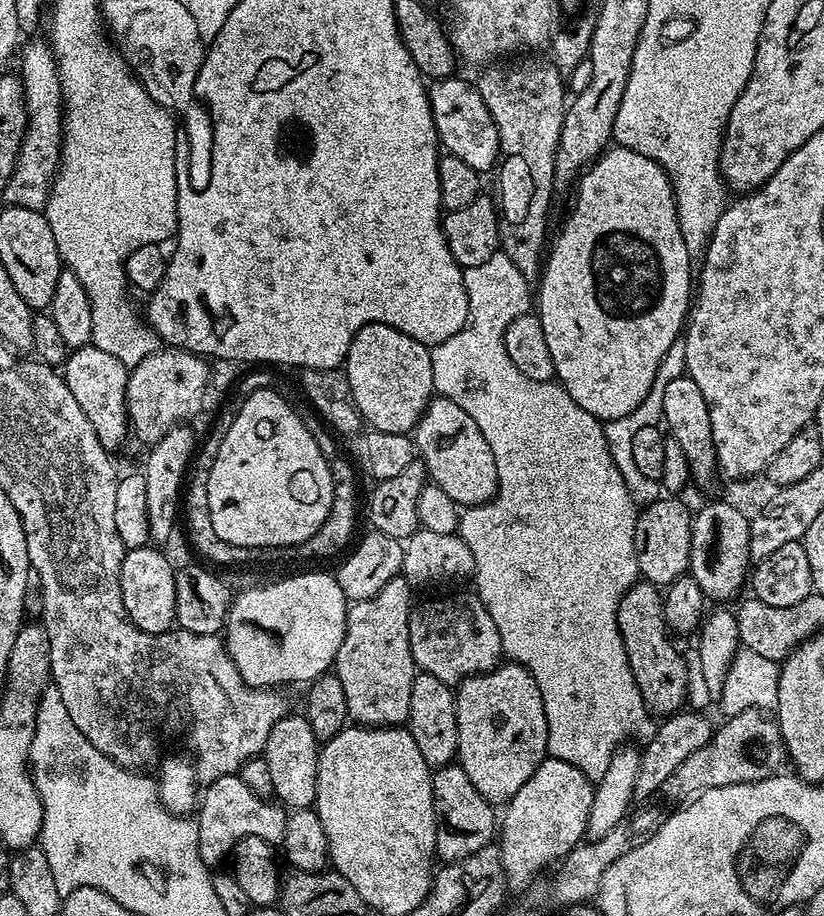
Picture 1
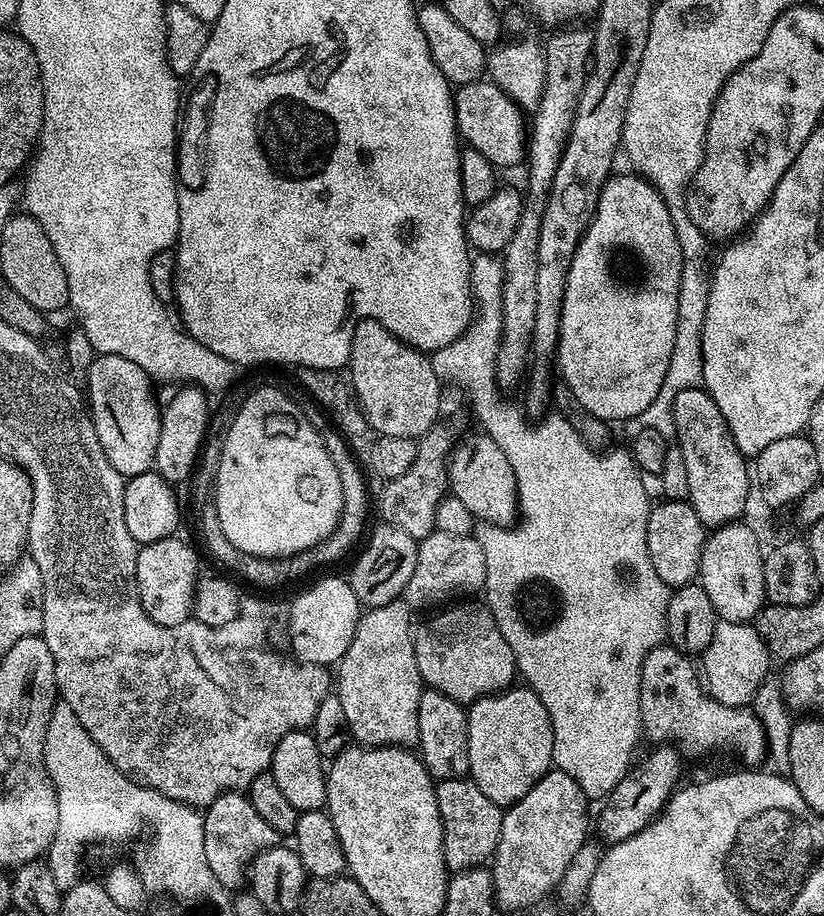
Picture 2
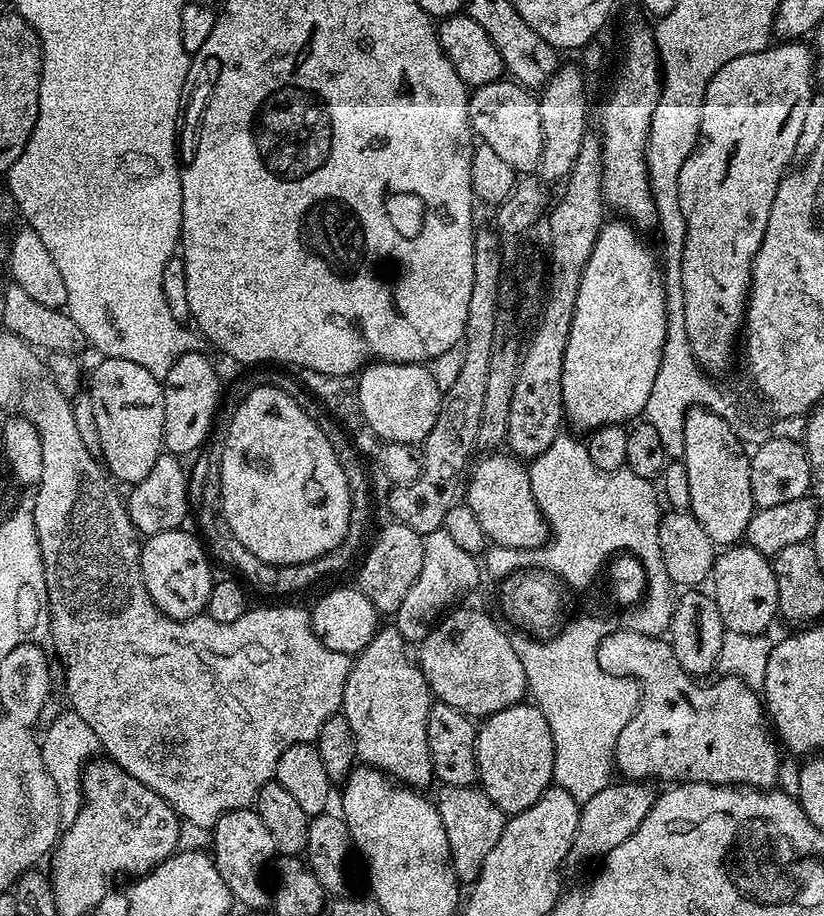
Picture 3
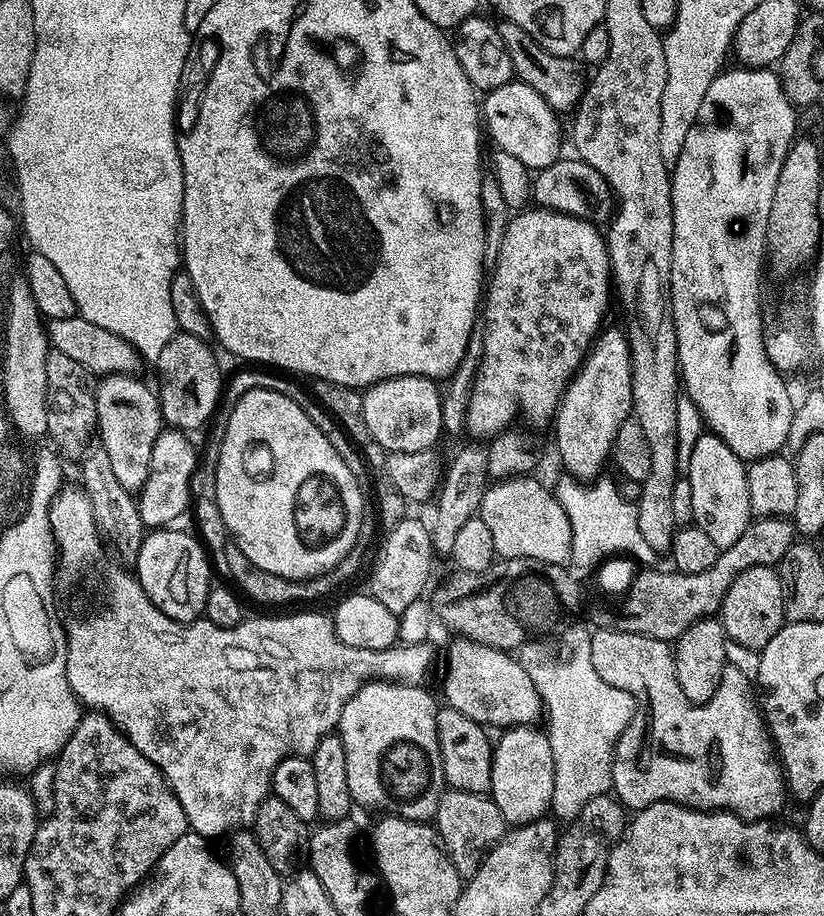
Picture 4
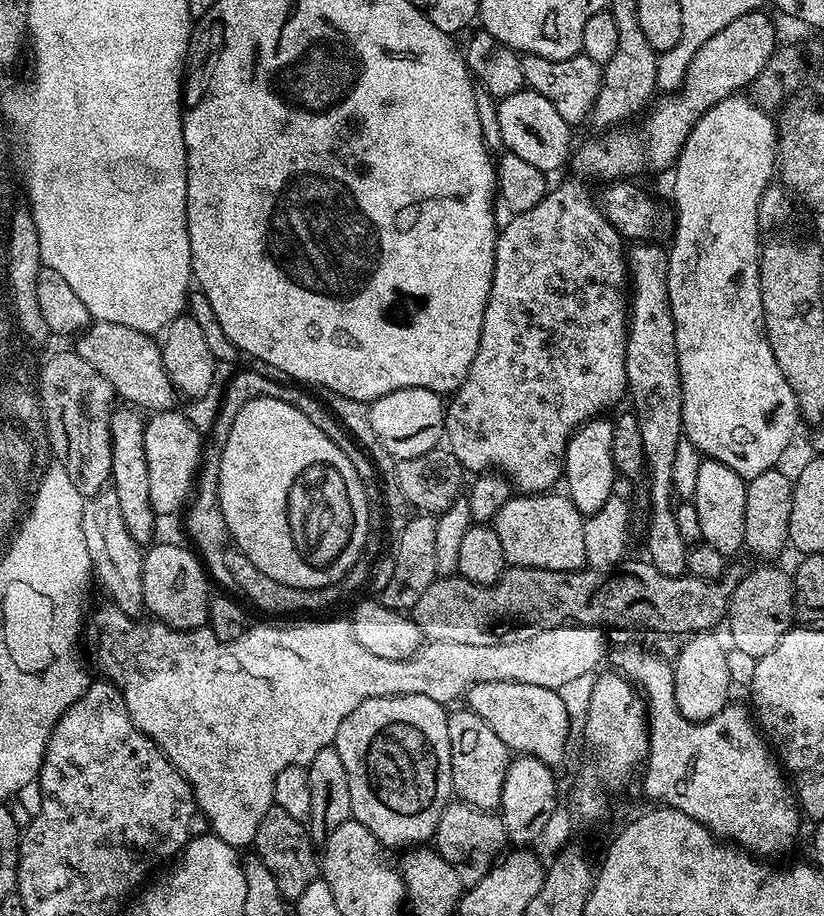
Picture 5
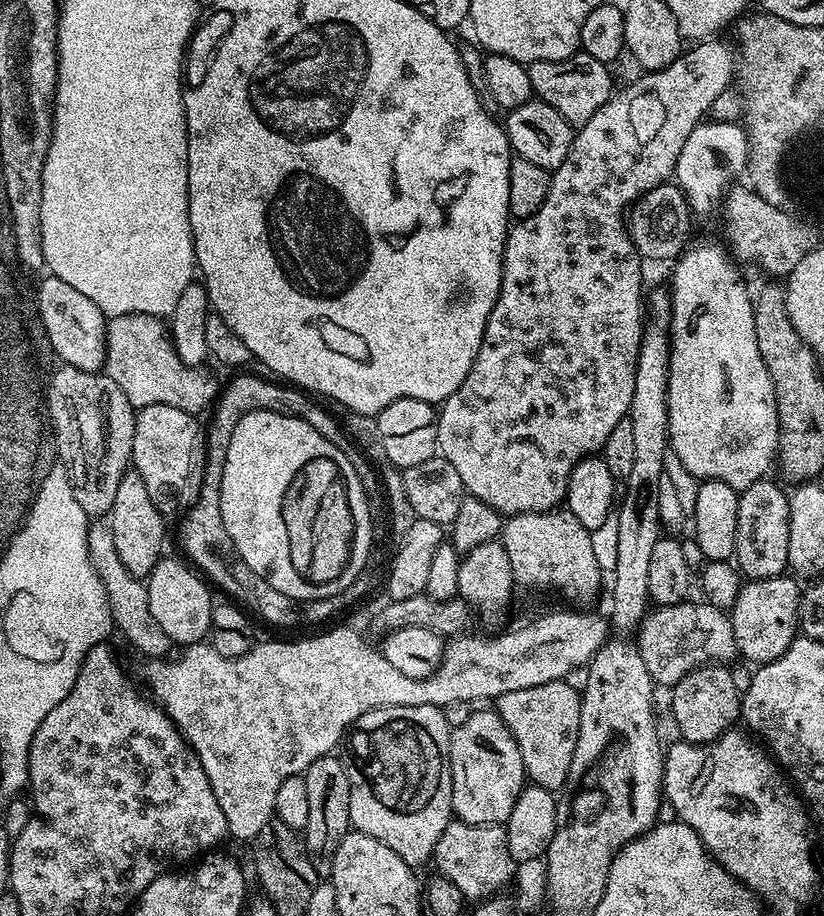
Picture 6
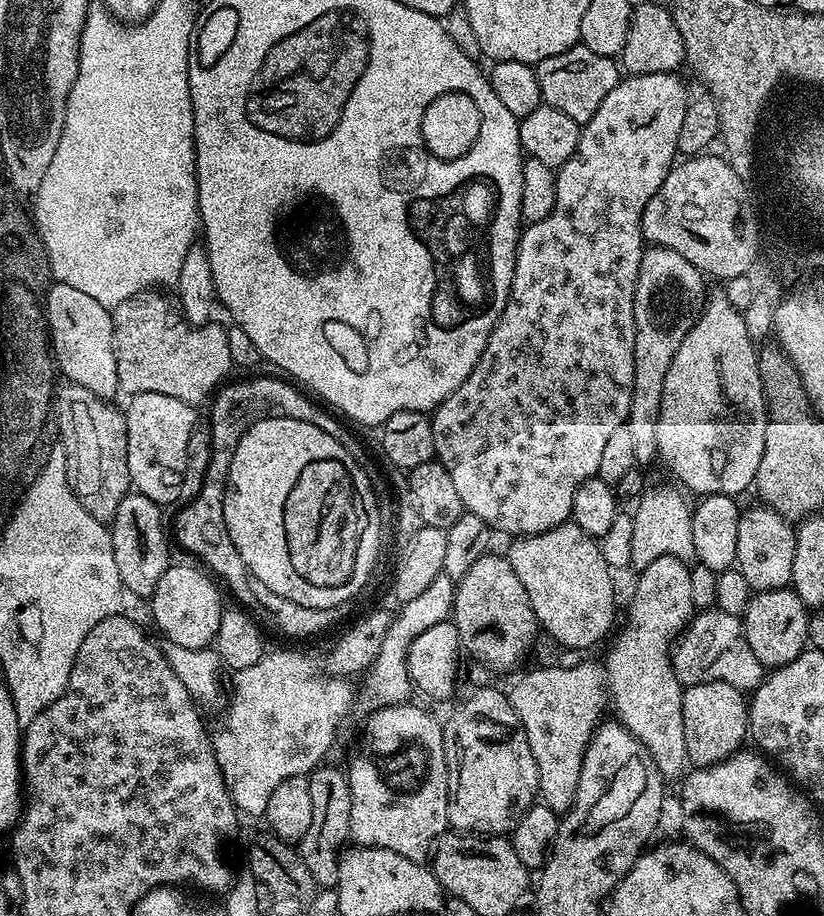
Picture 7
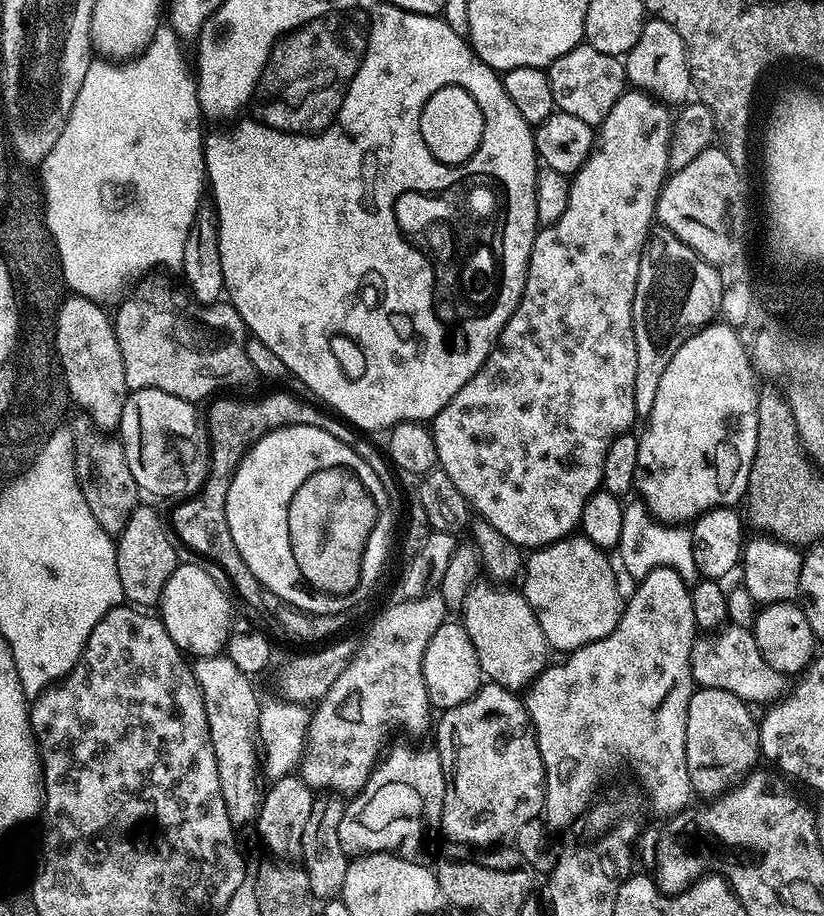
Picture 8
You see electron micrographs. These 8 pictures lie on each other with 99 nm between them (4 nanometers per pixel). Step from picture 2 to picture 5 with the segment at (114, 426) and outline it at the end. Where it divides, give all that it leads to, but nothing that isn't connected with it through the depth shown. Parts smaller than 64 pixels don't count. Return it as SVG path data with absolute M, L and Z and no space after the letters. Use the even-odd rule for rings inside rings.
M132 406L117 407L112 412L109 422L112 435L110 488L118 494L119 508L122 509L126 530L140 546L148 546L153 543L152 531L155 530L156 523L158 523L158 517L150 506L150 470L146 470L146 446L144 445L145 423L145 417Z

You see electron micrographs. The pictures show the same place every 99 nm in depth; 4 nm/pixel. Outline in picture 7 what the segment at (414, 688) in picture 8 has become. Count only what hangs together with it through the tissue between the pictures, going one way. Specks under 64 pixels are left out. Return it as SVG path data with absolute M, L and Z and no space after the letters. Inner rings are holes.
M442 574L434 578L434 582L430 582L430 587L423 594L418 594L418 598L399 605L400 614L398 612L393 617L386 638L382 638L382 650L378 650L378 654L366 669L366 675L363 677L365 678L364 692L372 696L373 705L403 704L411 697L408 695L413 695L412 679L408 673L408 651L414 638L418 638L422 630L430 630L430 626L438 626L438 622L451 617L456 597L456 585L457 581Z

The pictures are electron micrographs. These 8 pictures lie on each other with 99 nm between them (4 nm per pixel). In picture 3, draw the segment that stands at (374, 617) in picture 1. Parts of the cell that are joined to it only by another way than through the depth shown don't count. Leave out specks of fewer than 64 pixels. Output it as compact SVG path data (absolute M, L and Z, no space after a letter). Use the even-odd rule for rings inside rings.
M395 626L381 627L377 631L376 637L352 661L352 669L346 678L342 715L346 718L346 722L350 722L357 757L367 767L376 768L385 776L409 789L424 790L424 787L434 780L428 741L428 715L432 709L434 697L419 667L413 661L411 664L404 657L403 648L406 648L406 641Z

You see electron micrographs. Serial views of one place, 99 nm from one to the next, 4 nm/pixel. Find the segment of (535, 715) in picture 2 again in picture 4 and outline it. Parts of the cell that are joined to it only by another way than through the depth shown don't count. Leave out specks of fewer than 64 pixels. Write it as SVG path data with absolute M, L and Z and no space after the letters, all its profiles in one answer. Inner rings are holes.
M519 724L516 728L506 728L499 733L500 741L495 741L492 749L492 786L490 795L498 810L502 810L505 825L519 826L535 820L543 820L549 815L554 794L554 754L550 750L547 731L543 727Z

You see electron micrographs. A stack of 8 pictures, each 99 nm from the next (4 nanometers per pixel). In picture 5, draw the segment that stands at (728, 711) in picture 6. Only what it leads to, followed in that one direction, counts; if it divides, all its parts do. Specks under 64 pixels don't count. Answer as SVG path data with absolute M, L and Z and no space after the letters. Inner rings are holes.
M715 631L697 632L683 641L680 653L674 659L672 681L678 710L687 720L706 722L714 718L730 702L728 688L733 687L727 665L726 644L716 637Z

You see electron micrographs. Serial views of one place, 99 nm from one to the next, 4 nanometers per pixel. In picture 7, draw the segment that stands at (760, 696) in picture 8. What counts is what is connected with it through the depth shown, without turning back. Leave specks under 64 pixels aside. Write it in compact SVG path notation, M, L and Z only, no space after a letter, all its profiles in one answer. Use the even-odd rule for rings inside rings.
M715 606L693 615L687 628L675 641L670 655L674 674L685 686L702 682L726 682L748 694L761 684L766 675L764 664L758 662L754 650L750 650L750 642L746 642L743 619L726 614Z

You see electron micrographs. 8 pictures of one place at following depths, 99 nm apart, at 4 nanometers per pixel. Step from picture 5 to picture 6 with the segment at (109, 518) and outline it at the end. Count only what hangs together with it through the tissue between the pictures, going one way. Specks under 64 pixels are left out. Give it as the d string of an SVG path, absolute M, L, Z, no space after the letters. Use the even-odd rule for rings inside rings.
M94 522L88 527L88 553L107 592L113 625L140 653L145 655L144 657L163 659L169 655L168 650L171 651L172 643L150 611L147 585L139 577L126 570L126 566L123 566L122 560L118 558L111 529L105 523L104 525L100 523L102 522Z

